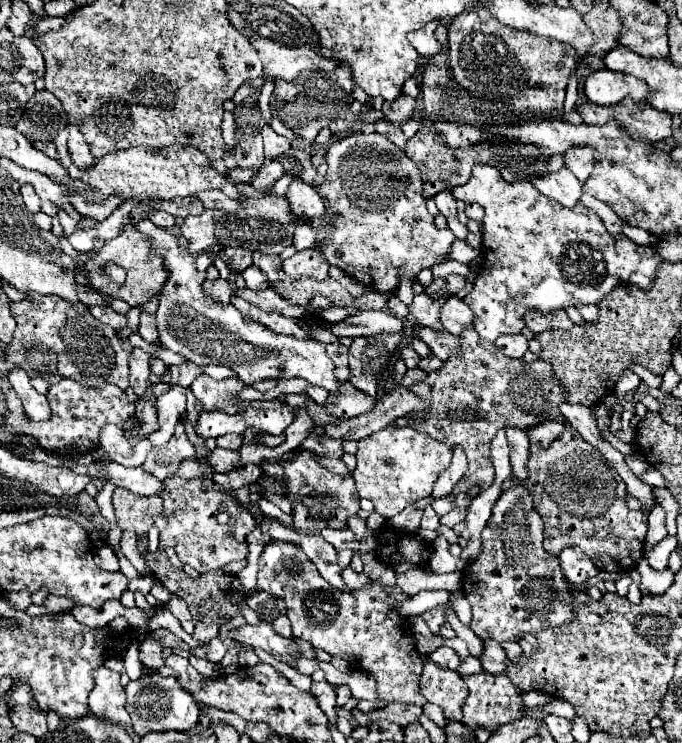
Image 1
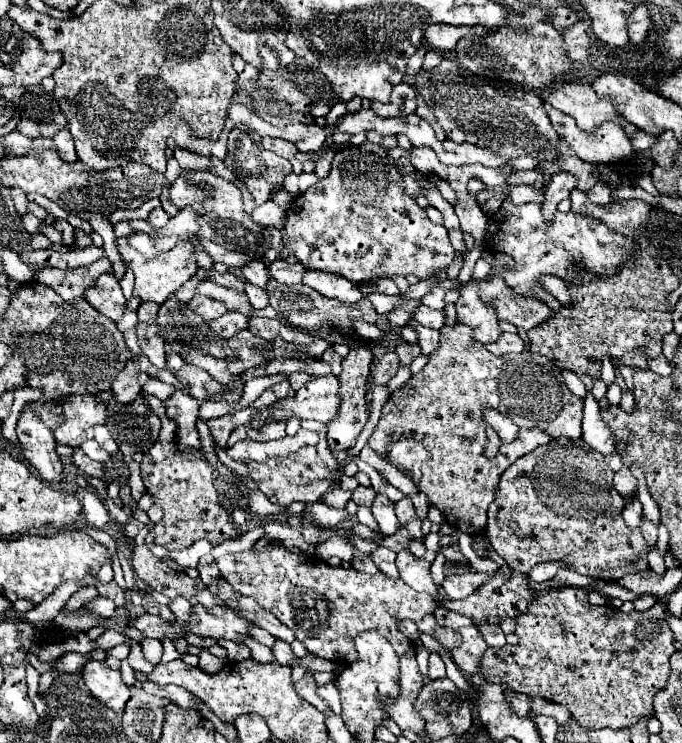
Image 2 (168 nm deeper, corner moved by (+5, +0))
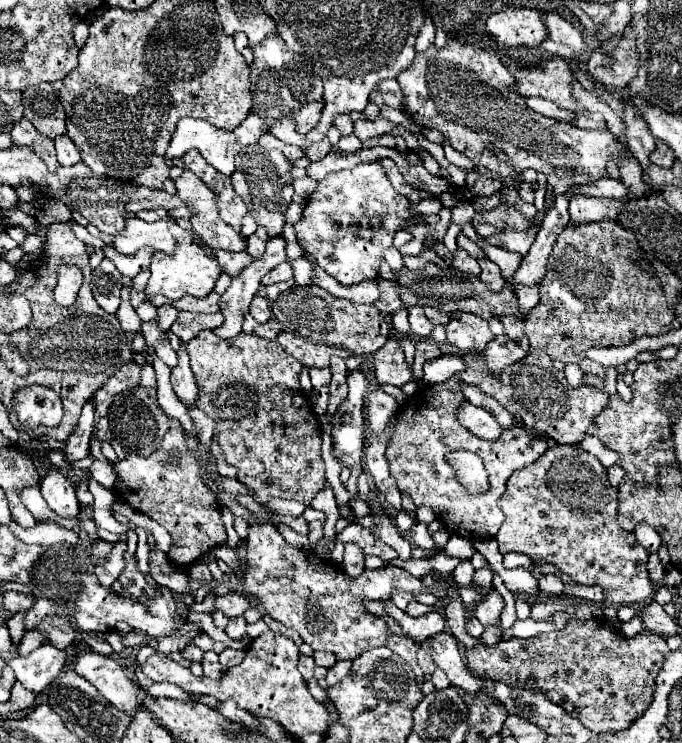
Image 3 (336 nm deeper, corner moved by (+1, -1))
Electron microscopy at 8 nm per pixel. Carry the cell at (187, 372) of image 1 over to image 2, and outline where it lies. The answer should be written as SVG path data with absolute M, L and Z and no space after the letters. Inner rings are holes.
M149 379L147 385L145 385L145 389L147 389L151 395L155 395L157 399L161 399L161 401L167 401L167 399L171 397L171 393L175 391L173 385L167 385L167 383L155 381L155 379Z

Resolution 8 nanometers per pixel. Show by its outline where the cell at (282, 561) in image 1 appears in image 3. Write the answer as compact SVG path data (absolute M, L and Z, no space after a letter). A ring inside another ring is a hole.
M255 524L255 526L249 526L249 536L247 536L247 542L243 544L243 570L241 570L239 578L243 580L245 592L257 602L257 606L263 612L267 612L273 620L285 624L287 628L297 630L299 636L303 638L303 642L307 642L313 650L333 652L339 660L355 660L369 646L383 646L385 644L397 656L401 656L403 660L407 660L411 664L411 668L415 670L417 682L423 684L423 670L419 668L417 656L415 656L419 646L403 636L401 636L401 640L395 640L395 644L393 644L393 640L387 638L385 622L379 616L373 616L359 606L361 600L373 600L373 598L375 600L389 600L393 588L407 590L407 592L421 592L425 588L423 582L419 578L411 576L407 570L397 568L397 566L387 566L387 568L379 568L379 570L365 570L361 576L349 578L333 562L317 556L313 550L299 550L295 546L289 546L273 524Z

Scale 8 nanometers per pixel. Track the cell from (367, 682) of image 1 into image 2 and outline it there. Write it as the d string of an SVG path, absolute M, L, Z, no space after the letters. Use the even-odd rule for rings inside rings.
M275 641L275 645L273 645L273 655L275 655L275 659L277 659L281 665L287 665L287 667L293 667L293 663L297 661L295 653L291 651L291 647L289 647L287 643L283 643L283 641Z

